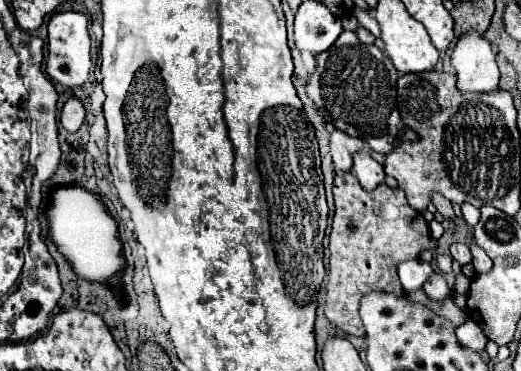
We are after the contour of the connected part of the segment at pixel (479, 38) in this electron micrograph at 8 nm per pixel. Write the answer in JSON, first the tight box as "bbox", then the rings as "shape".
{"bbox":[451,30,499,92],"shape":[[[469,30],[459,40],[451,54],[457,72],[457,86],[463,92],[489,92],[499,84],[499,70],[491,44],[483,34]]]}

